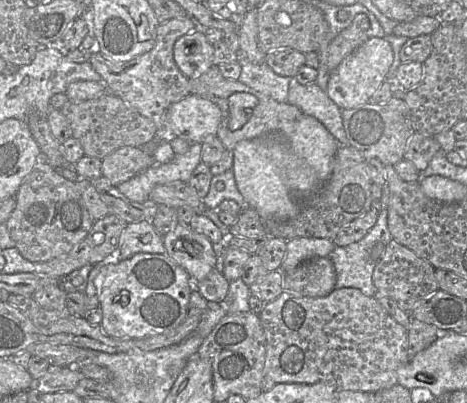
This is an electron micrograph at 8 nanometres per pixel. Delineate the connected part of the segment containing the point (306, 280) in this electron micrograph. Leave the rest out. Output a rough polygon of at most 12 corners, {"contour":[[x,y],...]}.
{"contour":[[329,257],[283,273],[282,289],[297,297],[324,297],[335,288]]}

